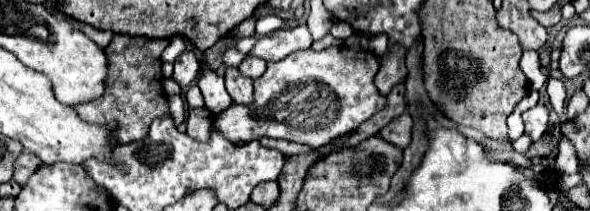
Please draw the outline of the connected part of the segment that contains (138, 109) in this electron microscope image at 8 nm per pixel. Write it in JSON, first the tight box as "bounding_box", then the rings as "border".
{"bounding_box":[76,35,168,143],"border":[[[114,35],[110,45],[104,49],[108,57],[108,77],[104,95],[92,99],[88,103],[76,105],[80,119],[86,123],[108,125],[116,123],[114,143],[130,143],[134,139],[142,139],[148,133],[150,121],[156,117],[168,115],[168,101],[162,89],[162,61],[160,53],[168,45],[168,39],[148,39],[148,37],[130,37],[130,35]]]}

